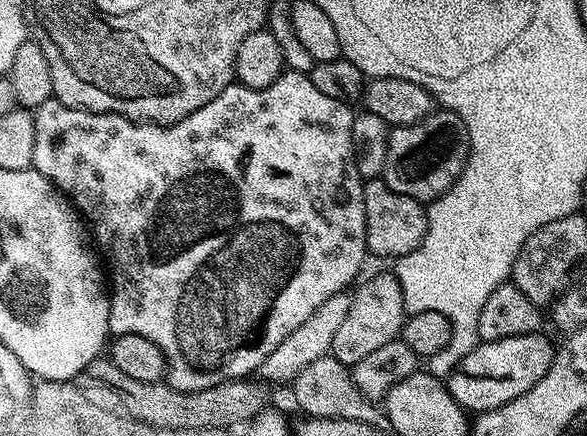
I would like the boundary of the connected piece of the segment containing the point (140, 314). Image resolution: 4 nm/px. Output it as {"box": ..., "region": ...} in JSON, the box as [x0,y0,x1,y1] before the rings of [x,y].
{"box":[32,69,368,392],"region":[[[284,69],[283,75],[273,80],[269,88],[232,84],[223,89],[221,96],[209,100],[205,108],[197,108],[197,112],[172,126],[130,122],[120,114],[98,114],[92,110],[69,108],[54,96],[45,100],[45,104],[38,106],[33,113],[37,141],[33,146],[32,167],[70,198],[71,205],[85,219],[90,237],[105,259],[109,271],[111,334],[136,334],[145,336],[145,340],[153,340],[153,344],[157,344],[167,357],[166,381],[174,390],[201,392],[201,388],[213,388],[217,384],[254,375],[265,356],[269,356],[269,352],[273,352],[273,348],[293,332],[293,328],[301,328],[301,324],[305,324],[305,320],[309,320],[309,316],[313,316],[329,296],[344,293],[360,277],[363,261],[368,261],[363,195],[365,179],[357,172],[351,135],[356,111],[346,102],[324,96],[314,86],[310,74]]]}

